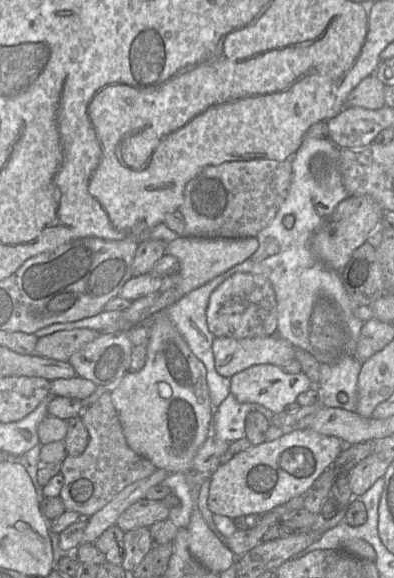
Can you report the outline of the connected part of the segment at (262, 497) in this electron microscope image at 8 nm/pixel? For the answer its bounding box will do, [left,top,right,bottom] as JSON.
[208,428,345,519]

